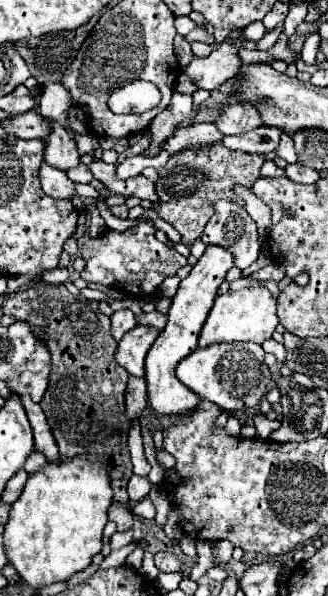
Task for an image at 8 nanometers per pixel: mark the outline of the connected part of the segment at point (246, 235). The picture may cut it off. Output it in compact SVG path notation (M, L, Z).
M216 200L212 206L216 220L208 220L202 242L230 248L236 266L242 270L248 268L260 252L256 222L250 218L246 208L234 200Z

